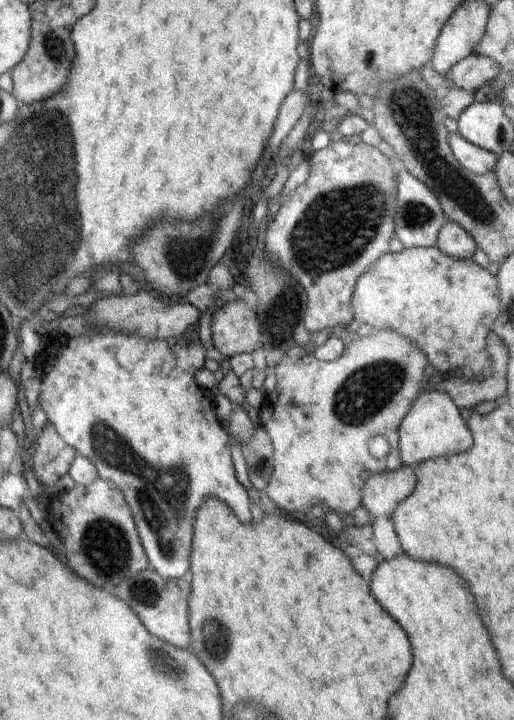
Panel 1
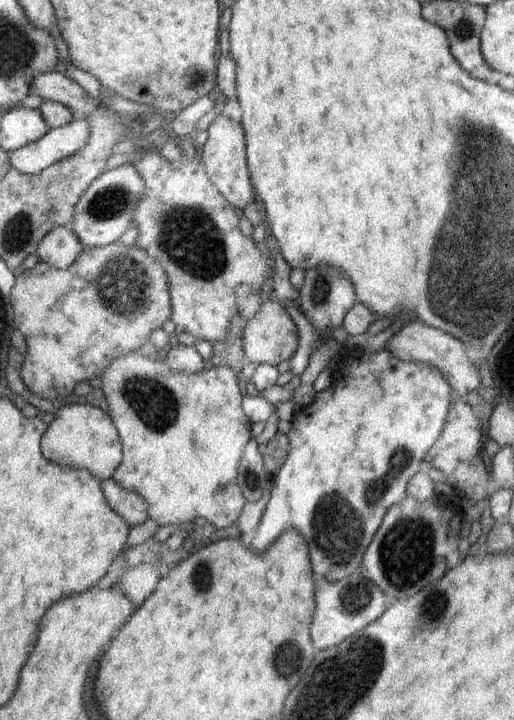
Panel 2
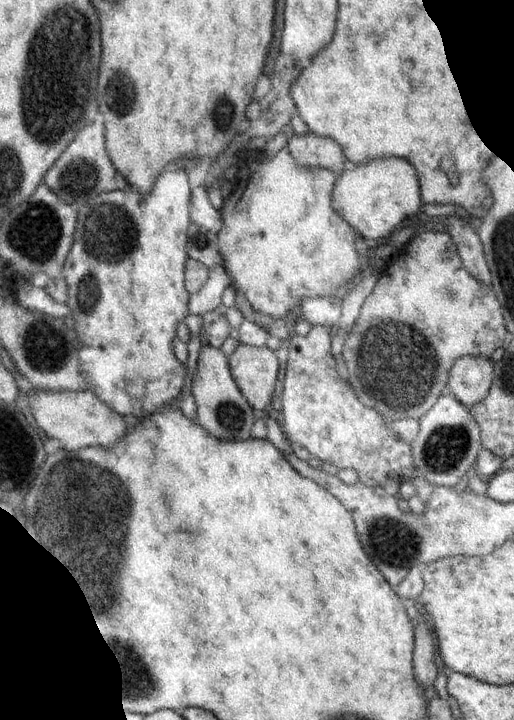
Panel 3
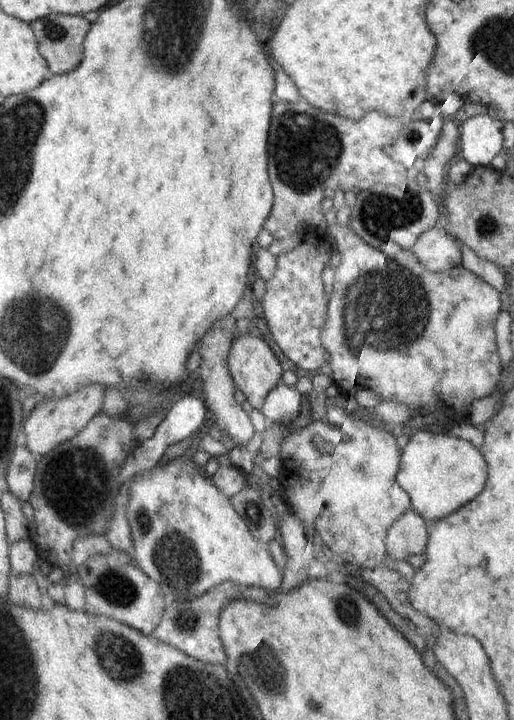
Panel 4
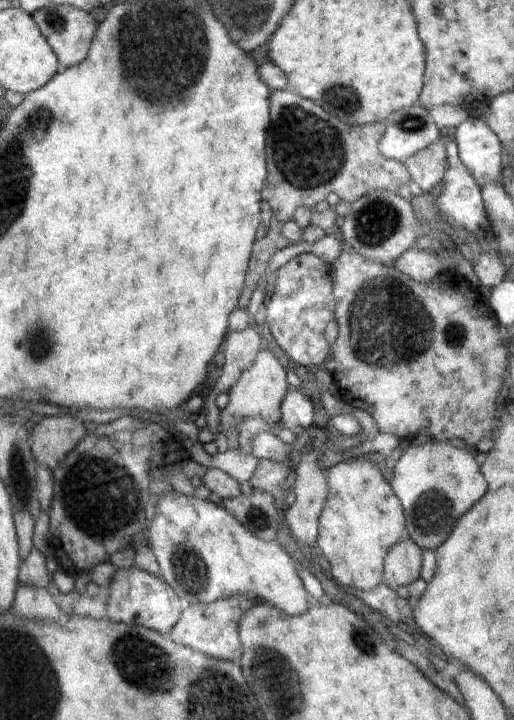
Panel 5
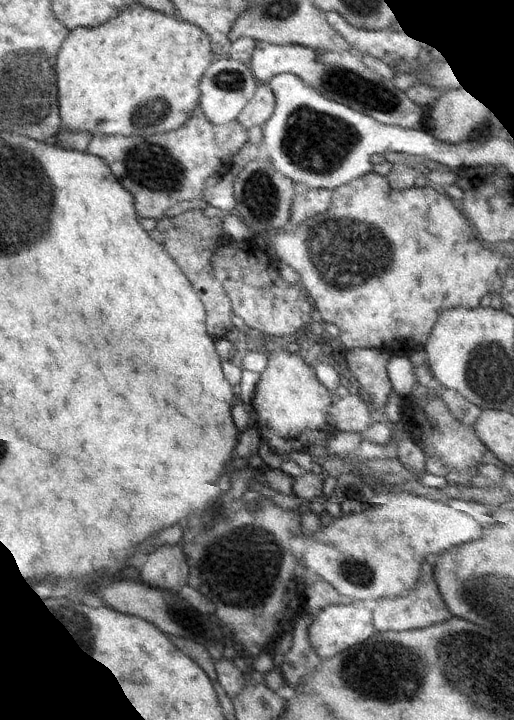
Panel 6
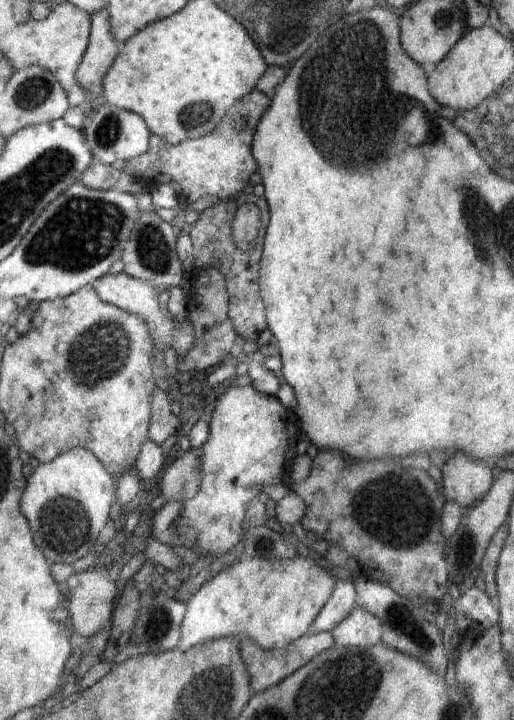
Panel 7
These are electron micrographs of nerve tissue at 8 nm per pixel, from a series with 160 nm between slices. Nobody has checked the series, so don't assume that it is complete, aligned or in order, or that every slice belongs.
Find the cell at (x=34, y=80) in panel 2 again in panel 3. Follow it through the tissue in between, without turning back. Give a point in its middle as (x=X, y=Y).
(x=467, y=522)

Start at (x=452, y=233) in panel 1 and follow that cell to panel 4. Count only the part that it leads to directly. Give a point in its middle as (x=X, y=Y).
(x=437, y=250)

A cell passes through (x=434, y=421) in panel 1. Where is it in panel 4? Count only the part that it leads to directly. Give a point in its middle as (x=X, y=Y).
(x=441, y=472)

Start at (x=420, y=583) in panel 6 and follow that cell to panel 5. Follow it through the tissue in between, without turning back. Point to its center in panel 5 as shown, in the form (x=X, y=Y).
(x=212, y=629)

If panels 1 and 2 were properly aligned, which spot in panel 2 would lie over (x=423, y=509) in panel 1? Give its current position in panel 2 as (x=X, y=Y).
(x=97, y=507)

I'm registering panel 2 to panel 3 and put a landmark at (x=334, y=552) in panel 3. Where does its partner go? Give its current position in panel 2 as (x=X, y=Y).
(x=270, y=153)

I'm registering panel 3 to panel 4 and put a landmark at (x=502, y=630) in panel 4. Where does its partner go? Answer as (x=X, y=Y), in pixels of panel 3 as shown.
(x=361, y=4)

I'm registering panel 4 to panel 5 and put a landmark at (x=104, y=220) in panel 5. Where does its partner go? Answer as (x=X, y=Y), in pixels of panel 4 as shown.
(x=106, y=228)

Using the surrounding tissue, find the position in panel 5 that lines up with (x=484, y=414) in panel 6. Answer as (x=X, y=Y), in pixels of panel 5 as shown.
(x=406, y=548)

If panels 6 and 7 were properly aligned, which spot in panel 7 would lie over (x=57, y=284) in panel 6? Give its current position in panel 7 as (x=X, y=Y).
(x=362, y=182)

